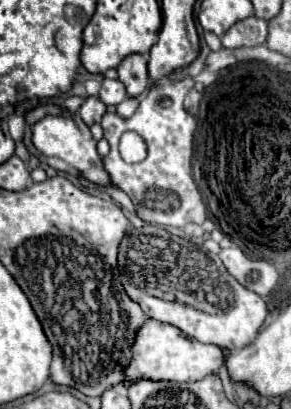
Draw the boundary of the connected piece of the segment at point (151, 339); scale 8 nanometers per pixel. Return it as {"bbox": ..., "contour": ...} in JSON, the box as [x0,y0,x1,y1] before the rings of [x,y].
{"bbox":[123,318,223,388],"contour":[[[147,318],[139,328],[131,346],[131,362],[123,368],[123,386],[129,388],[137,380],[165,380],[165,382],[197,382],[207,374],[213,374],[223,364],[223,350],[213,344],[203,344],[187,338],[179,328]]]}

